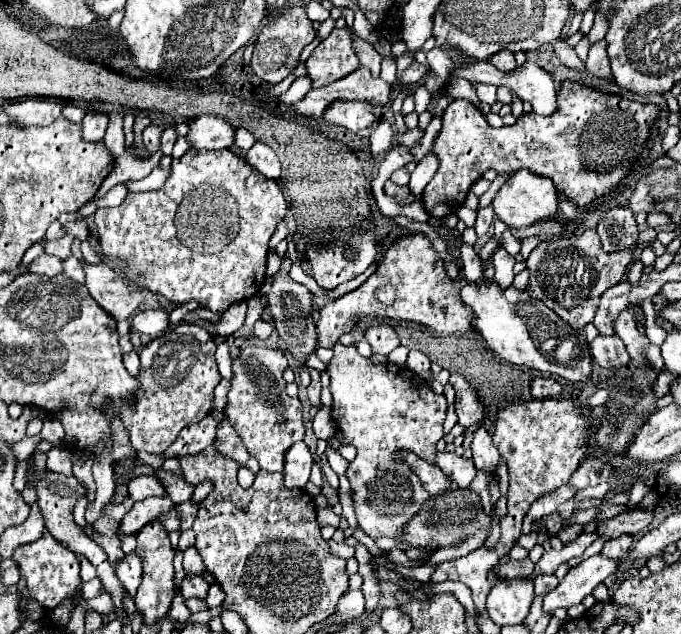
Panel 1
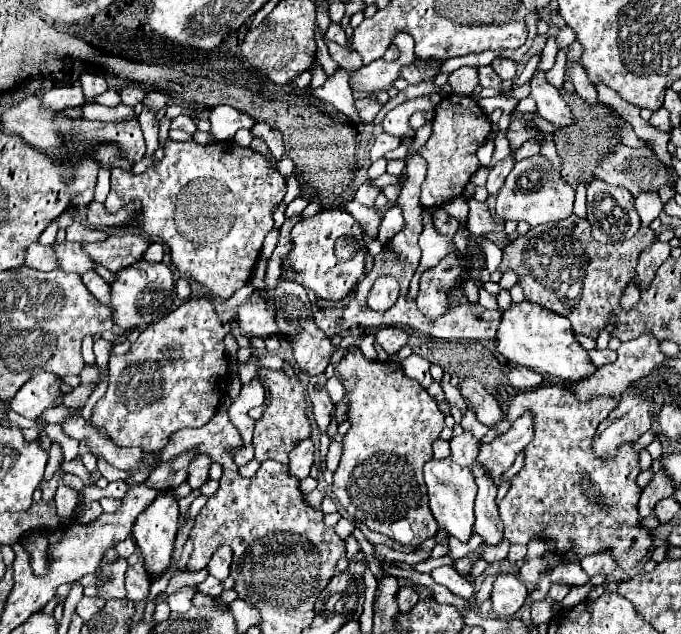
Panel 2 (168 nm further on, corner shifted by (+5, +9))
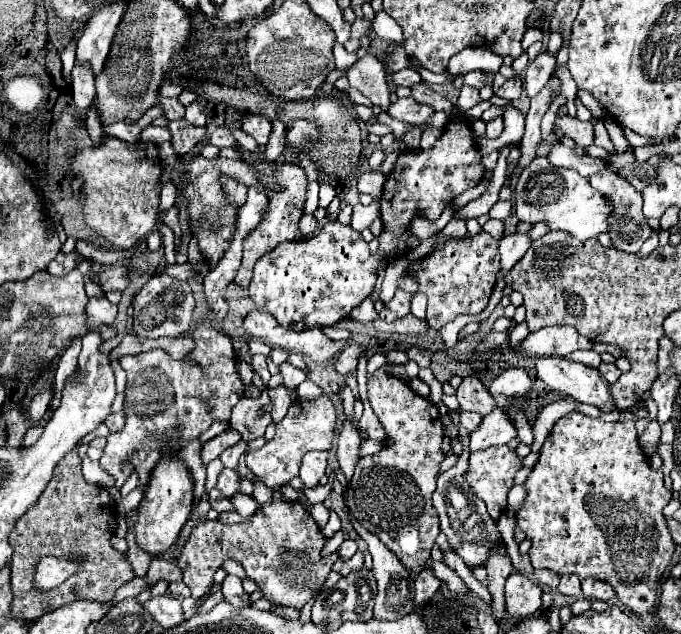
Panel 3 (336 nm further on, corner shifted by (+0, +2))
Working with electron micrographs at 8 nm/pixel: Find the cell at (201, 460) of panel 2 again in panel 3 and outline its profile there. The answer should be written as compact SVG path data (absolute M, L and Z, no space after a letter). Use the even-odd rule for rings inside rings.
M224 468L224 470L220 472L220 476L218 476L216 488L218 488L226 498L232 496L234 492L240 492L240 488L238 488L238 474L236 474L234 470L230 470L230 468Z

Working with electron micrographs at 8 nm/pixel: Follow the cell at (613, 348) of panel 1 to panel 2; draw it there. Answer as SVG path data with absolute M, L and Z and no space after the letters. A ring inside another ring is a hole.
M593 349L593 351L589 351L589 355L591 355L591 361L597 365L597 367L603 367L603 365L607 365L607 363L613 363L615 361L615 357L617 357L617 353L615 351L599 351L599 349Z

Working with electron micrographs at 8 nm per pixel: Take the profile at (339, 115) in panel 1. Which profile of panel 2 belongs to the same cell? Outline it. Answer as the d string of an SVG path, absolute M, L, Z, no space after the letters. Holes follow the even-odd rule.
M359 99L359 101L355 101L355 107L357 107L363 123L371 123L383 105L377 99Z

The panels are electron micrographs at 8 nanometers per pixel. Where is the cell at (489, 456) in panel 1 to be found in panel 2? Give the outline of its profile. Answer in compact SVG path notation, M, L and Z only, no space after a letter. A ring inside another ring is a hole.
M473 465L471 471L479 485L477 499L475 499L475 527L473 527L473 531L477 535L481 535L485 545L497 545L503 541L503 521L497 513L497 503L495 503L497 487L491 485L493 481L489 481L487 473L481 467Z

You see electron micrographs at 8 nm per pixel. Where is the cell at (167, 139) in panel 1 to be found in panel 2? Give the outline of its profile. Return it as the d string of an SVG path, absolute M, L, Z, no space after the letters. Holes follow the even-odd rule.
M175 117L173 121L171 121L171 129L183 129L183 131L187 131L187 133L195 133L197 131L197 127L195 123L191 123L191 119L189 117Z

